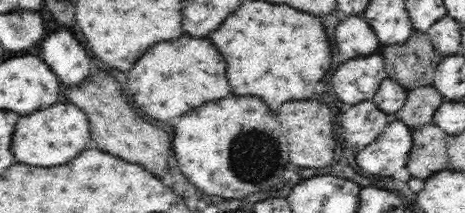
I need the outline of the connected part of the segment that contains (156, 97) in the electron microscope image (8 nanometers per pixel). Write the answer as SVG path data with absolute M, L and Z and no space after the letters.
M188 34L152 46L130 70L128 82L136 104L158 120L180 118L208 100L220 100L230 94L224 56L208 38L192 38Z

